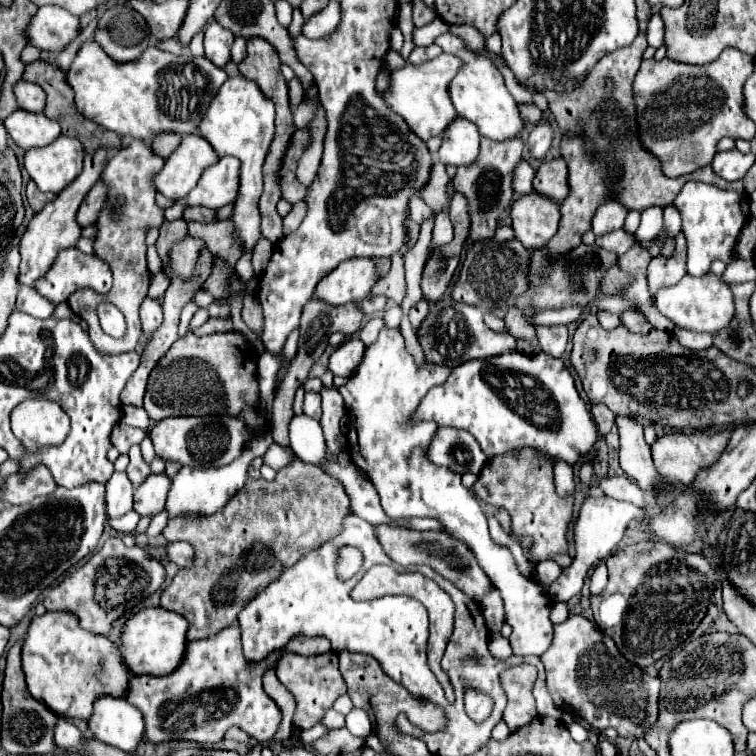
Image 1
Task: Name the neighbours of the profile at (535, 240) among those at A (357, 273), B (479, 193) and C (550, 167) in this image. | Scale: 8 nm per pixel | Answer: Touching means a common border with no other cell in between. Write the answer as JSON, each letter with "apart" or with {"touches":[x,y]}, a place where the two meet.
{"A":"apart","B":{"touches":[511,205]},"C":{"touches":[547,196]}}

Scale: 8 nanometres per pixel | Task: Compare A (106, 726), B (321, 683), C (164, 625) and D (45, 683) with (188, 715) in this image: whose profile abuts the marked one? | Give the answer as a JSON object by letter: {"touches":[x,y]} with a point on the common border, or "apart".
{"A":{"touches":[141,714]},"B":{"touches":[279,659]},"C":{"touches":[171,671]},"D":{"touches":[128,686]}}

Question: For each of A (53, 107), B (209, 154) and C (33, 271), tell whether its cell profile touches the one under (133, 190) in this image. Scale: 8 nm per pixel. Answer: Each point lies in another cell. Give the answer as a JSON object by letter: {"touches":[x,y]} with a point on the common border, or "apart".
{"A":{"touches":[120,148]},"B":{"touches":[157,175]},"C":{"touches":[104,166]}}

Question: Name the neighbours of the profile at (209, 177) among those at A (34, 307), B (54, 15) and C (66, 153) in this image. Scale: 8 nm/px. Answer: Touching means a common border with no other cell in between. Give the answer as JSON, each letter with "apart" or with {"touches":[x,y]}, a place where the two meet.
{"A":"apart","B":"apart","C":"apart"}

